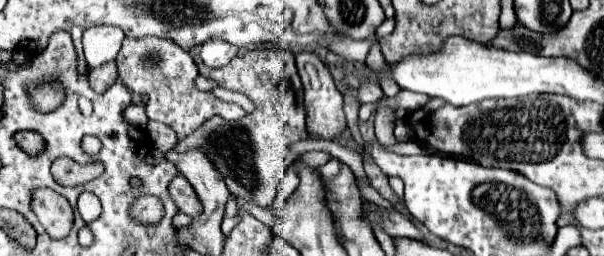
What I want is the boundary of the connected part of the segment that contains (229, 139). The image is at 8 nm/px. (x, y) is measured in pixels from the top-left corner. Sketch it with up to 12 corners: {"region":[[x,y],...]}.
{"region":[[249,50],[199,74],[257,110],[181,140],[241,202],[271,206],[305,138],[303,85],[287,50]]}

